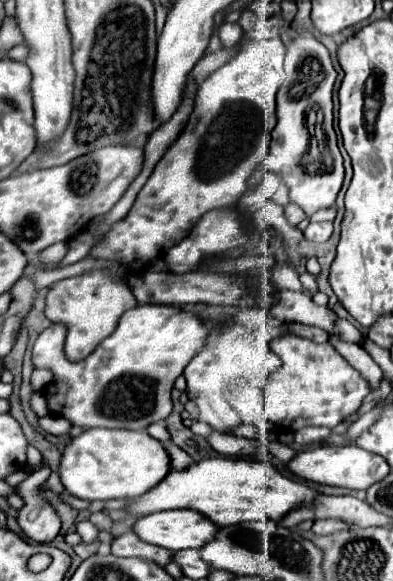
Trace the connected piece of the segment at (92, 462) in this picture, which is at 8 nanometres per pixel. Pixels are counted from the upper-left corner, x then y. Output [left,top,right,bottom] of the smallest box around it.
[59,428,169,502]

